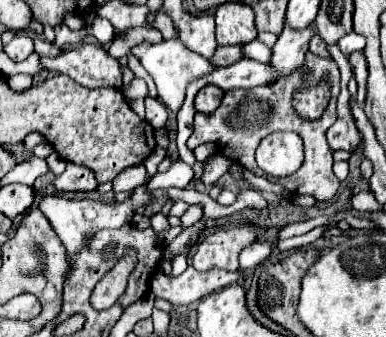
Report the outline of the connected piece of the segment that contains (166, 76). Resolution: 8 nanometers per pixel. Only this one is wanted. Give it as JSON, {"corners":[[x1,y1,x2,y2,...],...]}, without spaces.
{"corners":[[164,40,164,42,158,42,158,44,140,42,132,48,132,54,140,60,144,70,154,78,156,88,158,88,158,98,172,112,178,112,178,108,182,104,182,98,184,98,184,92,186,92,186,86,194,78,204,76,204,74,214,70,214,66,210,66,210,62,206,58,186,50,186,46,180,40]]}

